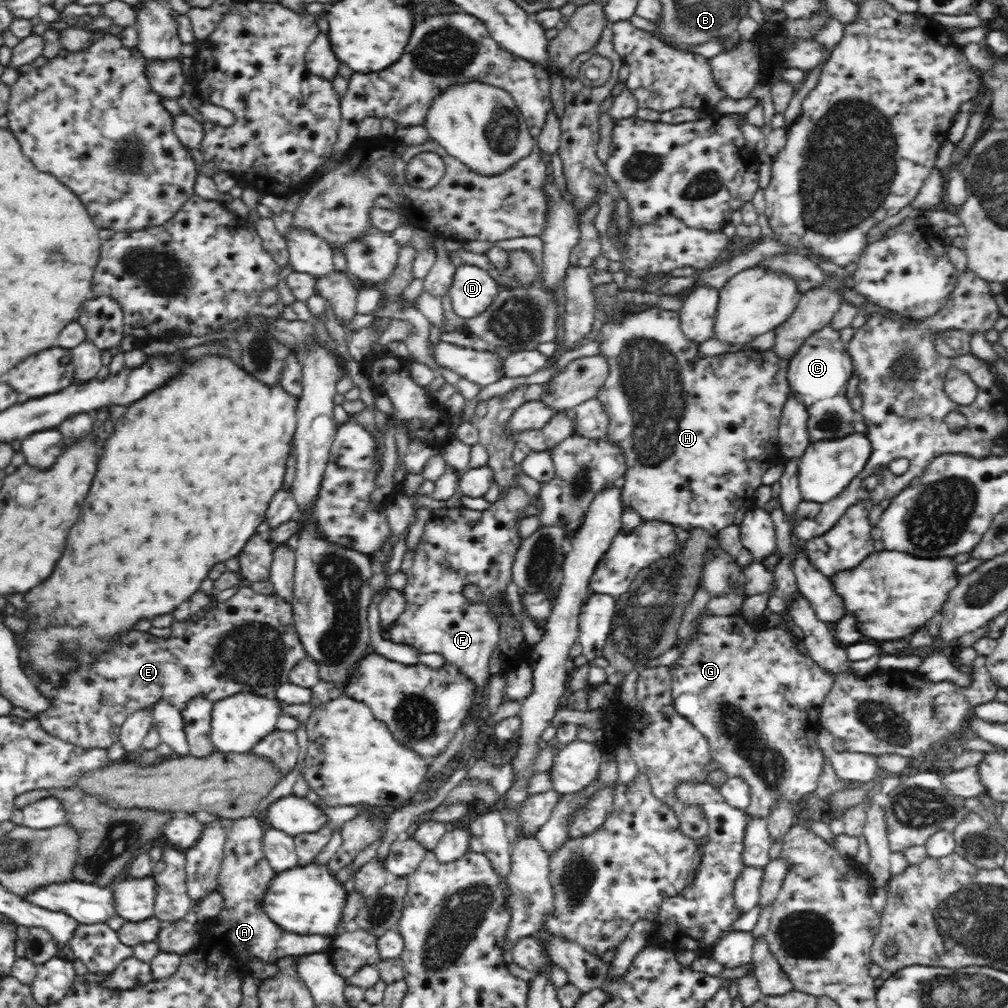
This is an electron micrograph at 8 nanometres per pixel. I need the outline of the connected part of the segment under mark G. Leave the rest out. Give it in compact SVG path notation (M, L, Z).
M734 612L730 616L708 616L706 620L702 620L702 623L704 623L702 624L702 632L696 639L688 637L680 644L683 651L680 658L673 664L672 697L675 709L692 724L695 724L702 734L708 736L710 750L713 752L713 760L721 764L723 771L729 777L741 776L750 785L751 799L749 805L745 808L747 814L761 814L766 817L772 800L776 800L782 794L795 800L795 802L801 803L816 790L818 777L822 774L827 762L824 752L818 747L817 738L818 731L822 727L819 723L821 704L824 703L833 686L833 678L800 650L793 636L784 630L781 625L771 629L756 630L755 632L755 629L751 628L750 624L747 624L746 620L740 616L740 612Z

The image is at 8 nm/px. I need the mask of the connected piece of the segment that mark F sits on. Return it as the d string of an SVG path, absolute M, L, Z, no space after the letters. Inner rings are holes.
M514 470L514 474L512 474L512 478L510 478L510 482L508 482L508 484L499 484L500 489L498 492L498 498L496 502L492 502L486 510L468 510L467 507L443 507L431 512L429 521L425 526L425 535L422 536L420 546L418 546L414 552L414 558L412 558L412 568L408 573L406 573L407 584L402 592L405 605L404 611L398 618L396 624L389 629L390 640L392 642L395 642L396 644L412 645L421 653L438 652L442 654L445 660L449 660L452 664L457 664L470 677L470 679L474 679L474 681L476 681L476 685L478 685L478 688L484 686L486 681L490 678L490 655L492 654L494 648L499 644L502 628L504 628L504 626L508 626L508 622L510 622L512 618L515 618L513 615L514 610L511 611L511 607L506 601L506 588L511 581L511 567L514 562L516 552L520 549L522 543L522 536L520 536L520 522L524 520L524 510L532 504L530 494L522 488L522 484L520 484L520 480L518 480L516 476L517 475ZM470 583L477 585L483 590L483 602L469 603L463 596L463 587Z

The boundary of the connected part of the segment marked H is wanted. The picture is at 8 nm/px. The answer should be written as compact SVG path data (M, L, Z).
M649 307L639 313L629 314L615 323L607 323L597 338L603 340L602 355L608 355L610 370L597 397L605 404L610 419L607 436L615 440L626 455L626 472L621 478L623 503L625 508L635 510L644 521L661 520L671 525L680 525L683 529L704 528L713 536L726 524L734 522L734 515L740 505L754 499L756 489L761 486L763 473L776 461L782 461L779 449L778 426L782 404L790 390L788 371L790 357L782 357L774 348L764 351L748 350L738 353L720 354L716 357L696 358L693 364L688 361L696 356L697 342L689 341L680 330L678 313L662 307Z

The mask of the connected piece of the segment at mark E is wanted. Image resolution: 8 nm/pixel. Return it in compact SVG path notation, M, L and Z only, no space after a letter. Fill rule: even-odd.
M242 586L238 588L238 592L231 598L228 598L224 602L212 607L205 616L197 621L184 621L184 622L173 622L172 624L172 635L167 639L155 637L151 633L144 633L142 631L132 629L122 636L121 641L113 648L113 651L107 652L102 658L88 671L88 669L80 669L76 676L70 676L70 682L68 686L60 688L60 694L56 695L51 699L52 708L43 715L38 716L41 723L48 728L54 736L59 736L62 740L69 742L70 744L76 745L83 749L100 748L107 749L112 746L114 742L118 741L119 731L121 730L123 720L128 718L128 714L134 712L136 708L142 708L144 704L154 704L160 697L166 698L166 700L172 705L182 707L182 704L188 700L188 698L204 693L210 700L220 700L222 697L231 696L232 694L246 691L254 692L262 696L272 697L275 691L282 686L283 683L289 681L287 679L290 668L294 666L300 660L304 658L306 653L302 650L300 639L296 631L296 624L294 621L294 614L291 605L284 602L274 593L256 593L248 586Z

